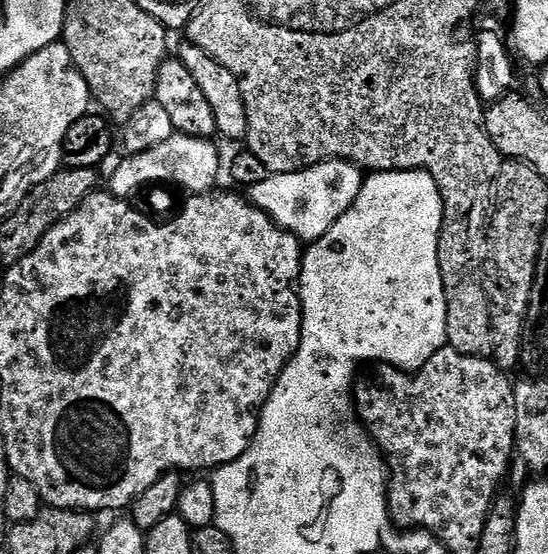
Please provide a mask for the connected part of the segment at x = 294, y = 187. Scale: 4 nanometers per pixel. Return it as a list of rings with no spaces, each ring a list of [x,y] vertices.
[[[331,160],[310,166],[306,170],[297,170],[287,174],[270,174],[264,180],[260,180],[260,184],[249,187],[248,201],[256,208],[263,210],[281,230],[295,234],[299,242],[309,244],[318,242],[324,237],[328,228],[332,228],[332,224],[336,224],[336,220],[340,220],[340,216],[348,212],[348,208],[352,208],[356,196],[360,196],[363,181],[364,171],[361,165]]]

